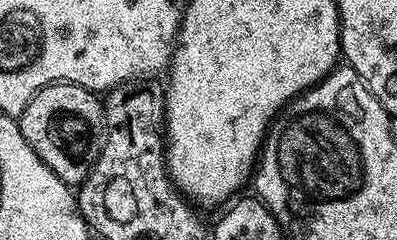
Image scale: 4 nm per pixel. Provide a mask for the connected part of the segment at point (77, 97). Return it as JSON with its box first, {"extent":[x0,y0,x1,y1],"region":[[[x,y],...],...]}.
{"extent":[18,84,103,186],"region":[[[51,84],[41,89],[18,117],[19,135],[33,146],[36,157],[51,169],[51,175],[68,186],[83,183],[103,153],[103,105],[100,97],[76,84]]]}

